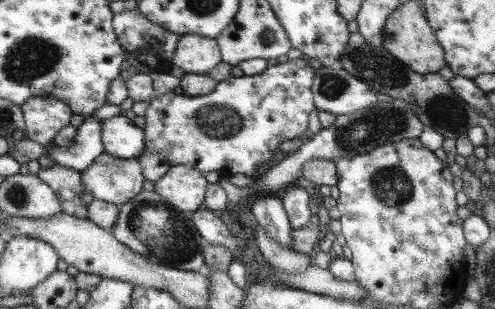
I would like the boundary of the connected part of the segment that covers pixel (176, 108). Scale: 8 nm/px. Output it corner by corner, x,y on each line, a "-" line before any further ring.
294,58
284,63
267,66
255,76
232,75
216,83
214,90
206,95
162,94
152,101
144,112
145,149
158,152
169,166
184,165
203,173
217,170
222,177
231,174
252,176
254,169
270,161
284,140
290,141
302,134
308,124
308,114
314,110
310,96
312,68
308,60

